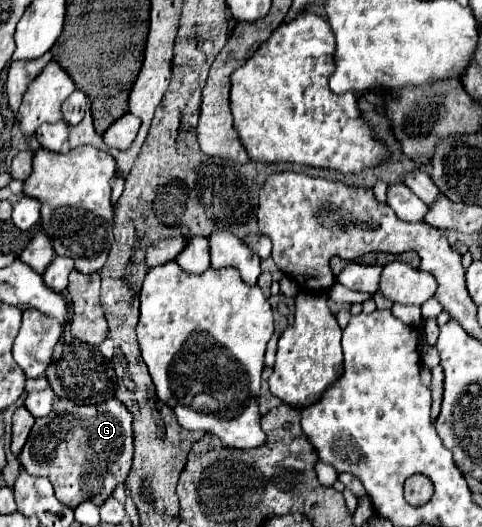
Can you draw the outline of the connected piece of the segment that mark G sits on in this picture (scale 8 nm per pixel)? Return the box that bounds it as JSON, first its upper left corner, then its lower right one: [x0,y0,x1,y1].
[18,398,132,508]

